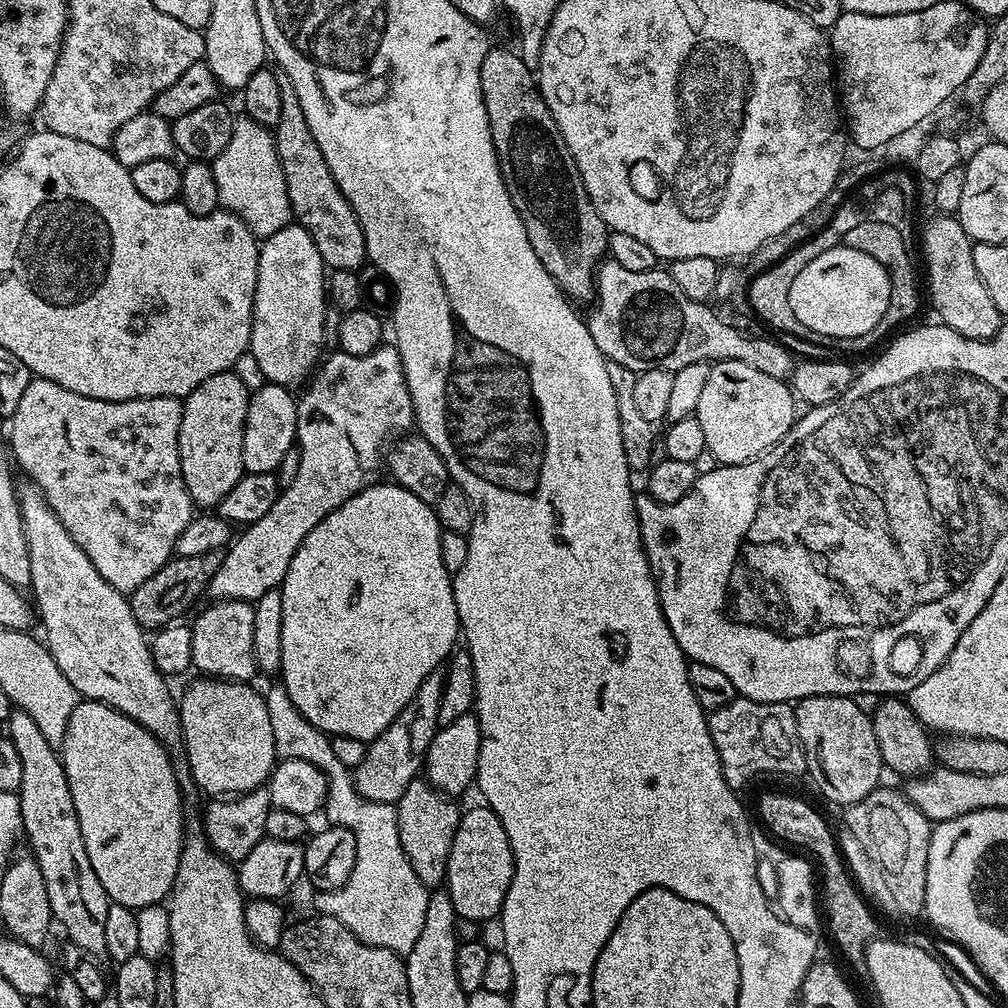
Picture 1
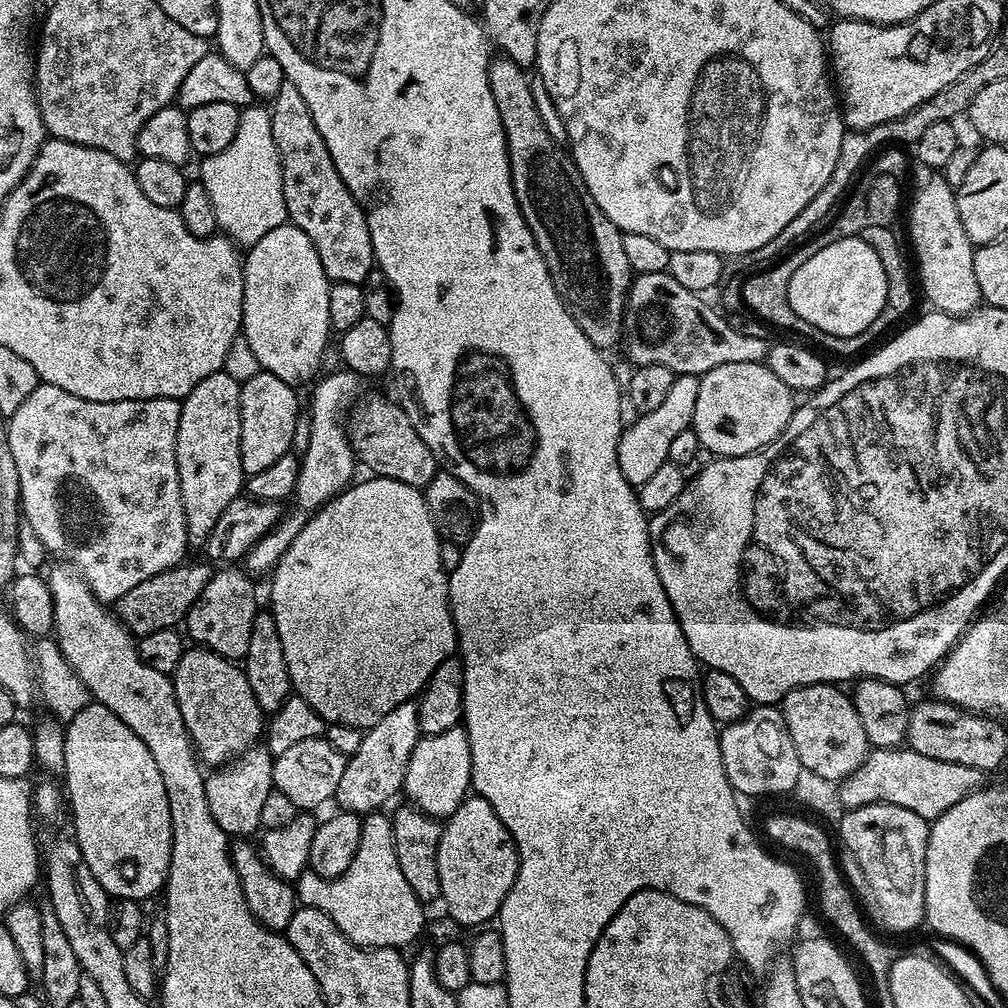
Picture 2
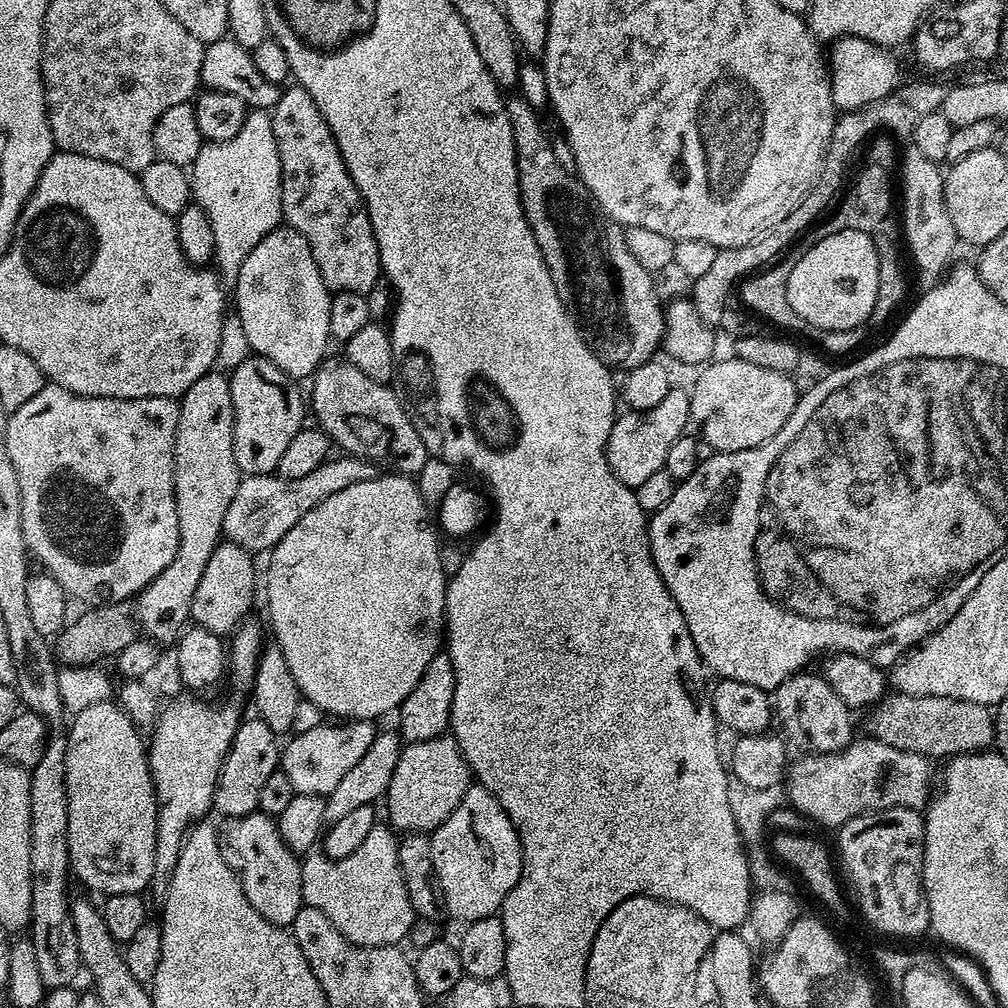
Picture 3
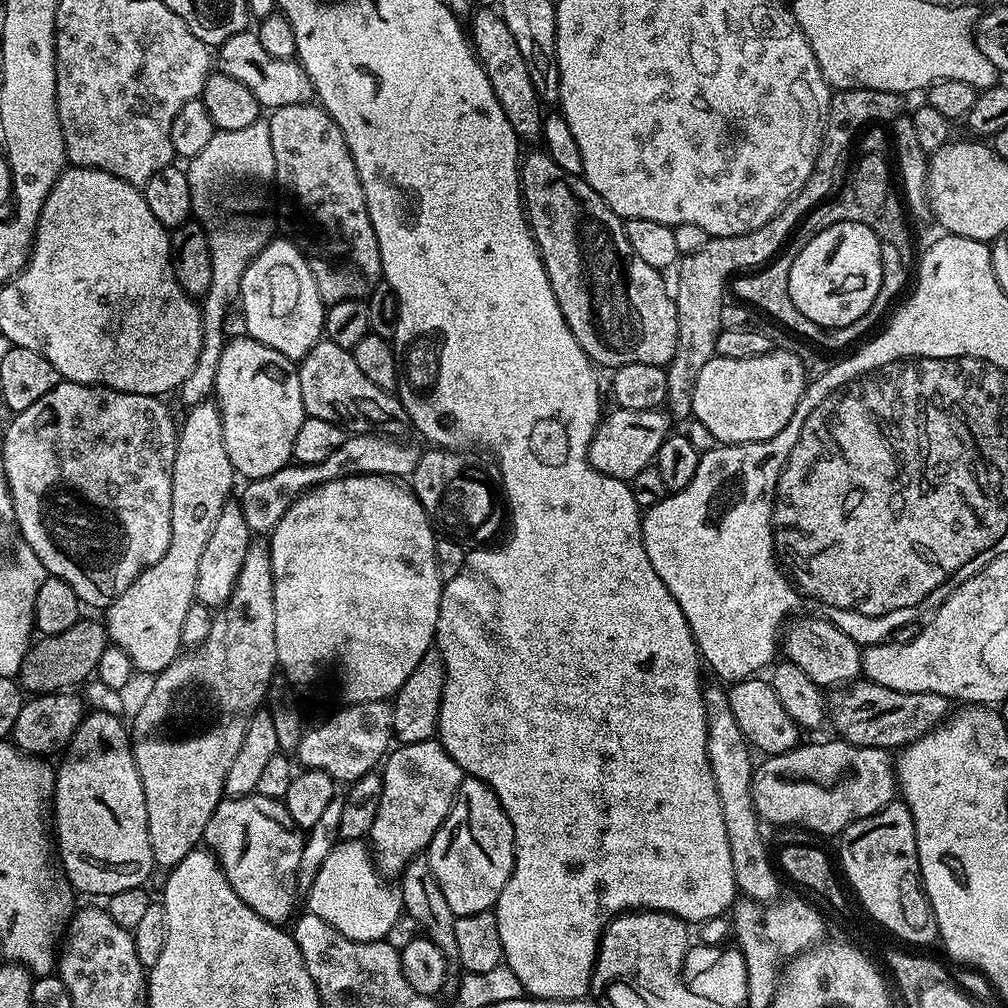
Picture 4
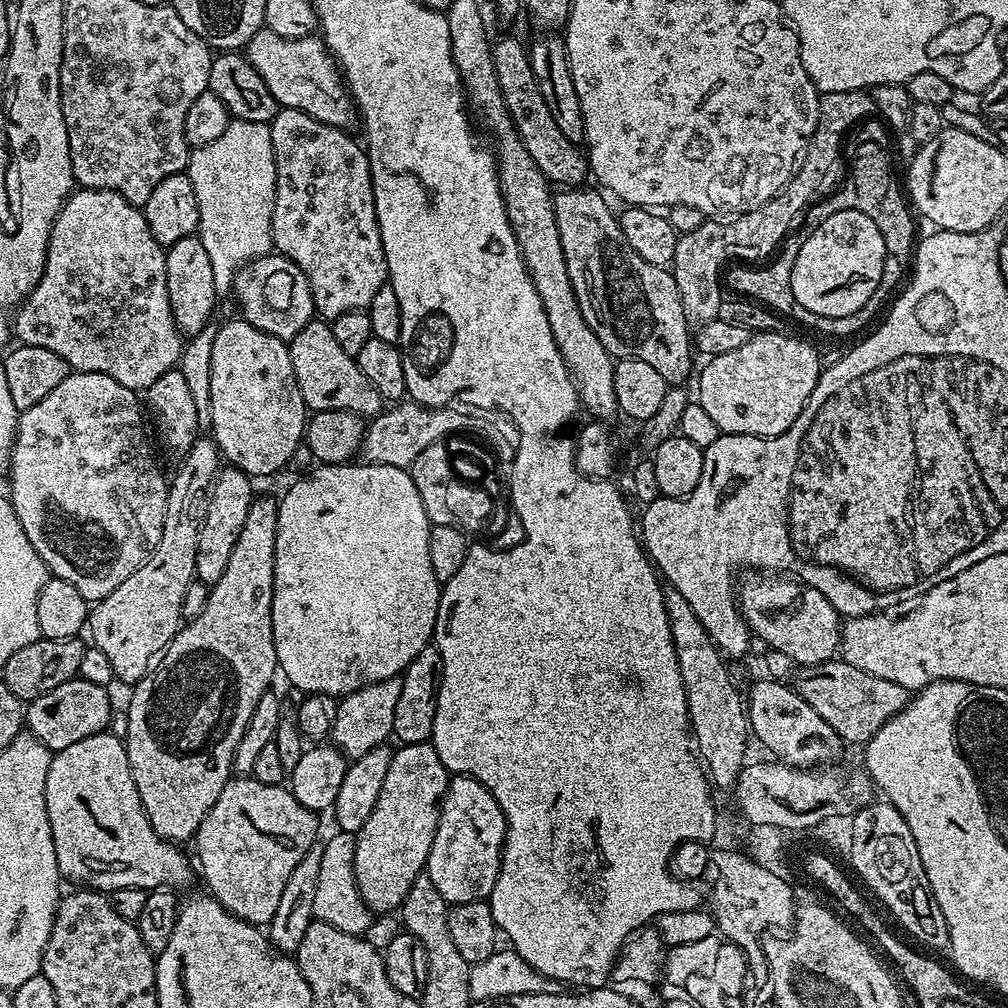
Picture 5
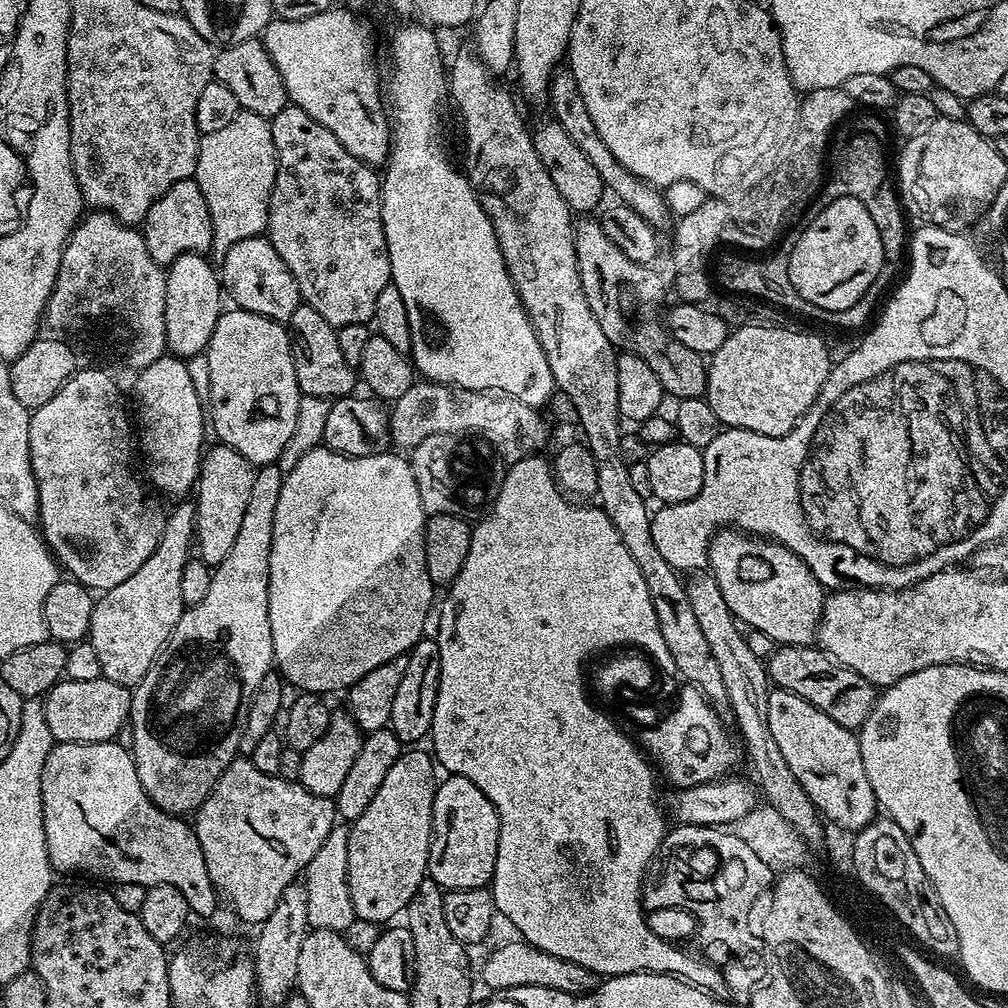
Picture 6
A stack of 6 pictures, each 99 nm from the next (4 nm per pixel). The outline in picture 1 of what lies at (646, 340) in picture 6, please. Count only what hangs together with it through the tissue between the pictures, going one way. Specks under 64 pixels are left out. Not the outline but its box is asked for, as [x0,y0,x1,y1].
[480,46,610,301]

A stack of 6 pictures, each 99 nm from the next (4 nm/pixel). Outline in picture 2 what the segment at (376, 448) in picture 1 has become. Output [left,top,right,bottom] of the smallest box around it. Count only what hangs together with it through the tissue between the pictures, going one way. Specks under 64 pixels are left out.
[242,370,361,573]

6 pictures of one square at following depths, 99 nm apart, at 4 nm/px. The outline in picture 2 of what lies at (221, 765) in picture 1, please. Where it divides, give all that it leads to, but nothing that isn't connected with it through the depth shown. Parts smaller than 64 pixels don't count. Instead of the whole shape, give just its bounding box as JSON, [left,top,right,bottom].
[170,646,266,765]

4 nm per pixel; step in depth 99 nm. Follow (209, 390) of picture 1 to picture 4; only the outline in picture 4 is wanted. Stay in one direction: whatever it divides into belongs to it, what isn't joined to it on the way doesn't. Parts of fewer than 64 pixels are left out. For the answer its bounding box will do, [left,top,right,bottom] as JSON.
[106,399,234,674]

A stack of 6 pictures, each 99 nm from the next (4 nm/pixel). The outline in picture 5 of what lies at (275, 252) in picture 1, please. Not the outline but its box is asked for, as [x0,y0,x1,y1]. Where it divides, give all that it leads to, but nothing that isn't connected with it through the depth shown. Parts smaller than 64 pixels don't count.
[234,254,316,342]

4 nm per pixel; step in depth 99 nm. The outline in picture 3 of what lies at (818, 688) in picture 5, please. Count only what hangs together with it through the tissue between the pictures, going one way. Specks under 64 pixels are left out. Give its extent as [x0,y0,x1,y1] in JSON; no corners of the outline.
[864,694,996,758]

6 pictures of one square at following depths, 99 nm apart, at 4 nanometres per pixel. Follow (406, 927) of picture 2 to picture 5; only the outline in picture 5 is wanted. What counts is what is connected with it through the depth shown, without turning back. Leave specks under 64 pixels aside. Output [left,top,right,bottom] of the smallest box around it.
[314,831,374,936]

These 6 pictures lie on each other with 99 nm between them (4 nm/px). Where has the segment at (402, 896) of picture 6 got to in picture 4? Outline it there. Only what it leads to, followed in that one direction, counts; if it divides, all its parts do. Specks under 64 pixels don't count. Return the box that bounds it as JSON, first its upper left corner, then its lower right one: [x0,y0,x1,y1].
[370,738,466,878]

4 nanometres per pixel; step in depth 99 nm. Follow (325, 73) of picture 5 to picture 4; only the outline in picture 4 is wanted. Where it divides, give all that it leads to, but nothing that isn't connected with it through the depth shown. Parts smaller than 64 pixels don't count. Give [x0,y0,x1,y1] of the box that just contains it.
[218,30,313,110]

